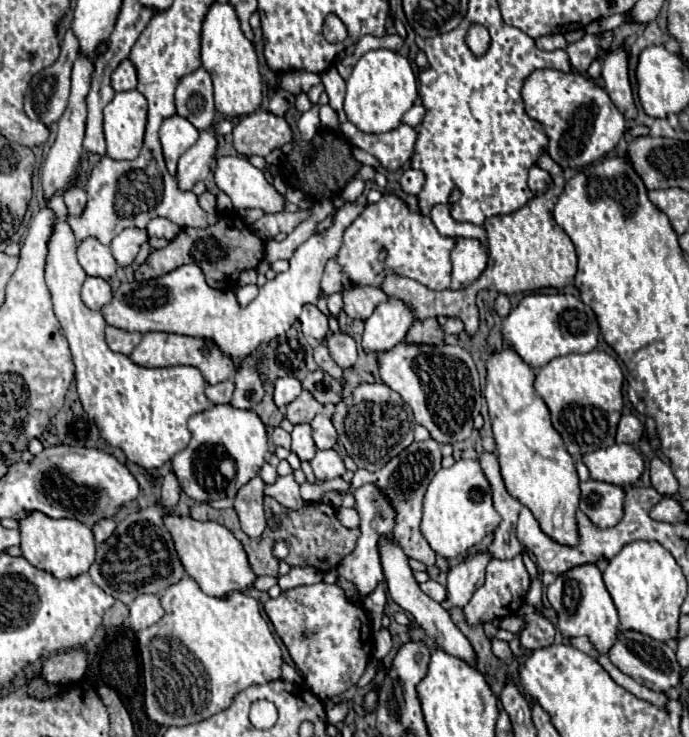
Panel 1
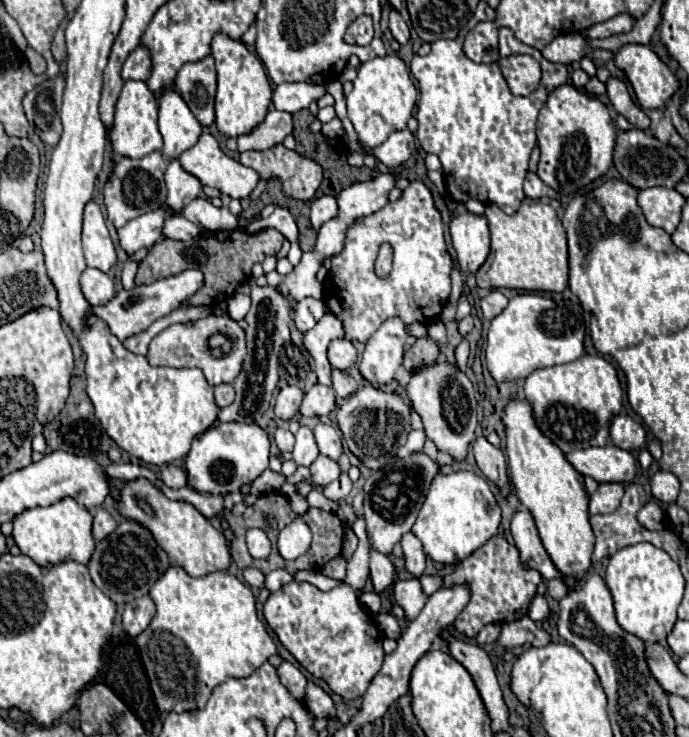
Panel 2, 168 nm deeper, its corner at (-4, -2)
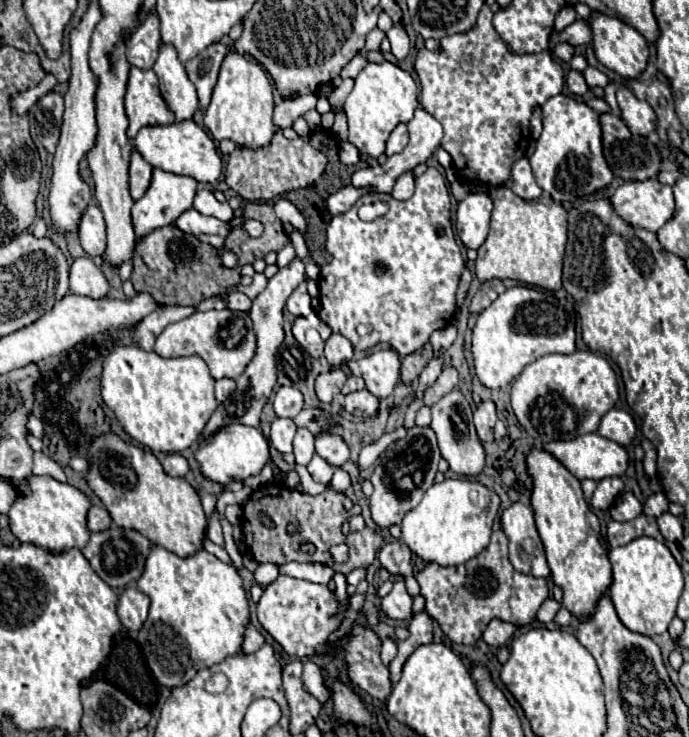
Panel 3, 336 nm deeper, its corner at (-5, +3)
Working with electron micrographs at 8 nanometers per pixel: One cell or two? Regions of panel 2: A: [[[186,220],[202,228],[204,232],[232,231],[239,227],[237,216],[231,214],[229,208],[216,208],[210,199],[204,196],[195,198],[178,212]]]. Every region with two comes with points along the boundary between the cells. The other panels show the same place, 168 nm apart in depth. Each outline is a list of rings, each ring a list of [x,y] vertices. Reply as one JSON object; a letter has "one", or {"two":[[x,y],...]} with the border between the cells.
{"A":"one"}

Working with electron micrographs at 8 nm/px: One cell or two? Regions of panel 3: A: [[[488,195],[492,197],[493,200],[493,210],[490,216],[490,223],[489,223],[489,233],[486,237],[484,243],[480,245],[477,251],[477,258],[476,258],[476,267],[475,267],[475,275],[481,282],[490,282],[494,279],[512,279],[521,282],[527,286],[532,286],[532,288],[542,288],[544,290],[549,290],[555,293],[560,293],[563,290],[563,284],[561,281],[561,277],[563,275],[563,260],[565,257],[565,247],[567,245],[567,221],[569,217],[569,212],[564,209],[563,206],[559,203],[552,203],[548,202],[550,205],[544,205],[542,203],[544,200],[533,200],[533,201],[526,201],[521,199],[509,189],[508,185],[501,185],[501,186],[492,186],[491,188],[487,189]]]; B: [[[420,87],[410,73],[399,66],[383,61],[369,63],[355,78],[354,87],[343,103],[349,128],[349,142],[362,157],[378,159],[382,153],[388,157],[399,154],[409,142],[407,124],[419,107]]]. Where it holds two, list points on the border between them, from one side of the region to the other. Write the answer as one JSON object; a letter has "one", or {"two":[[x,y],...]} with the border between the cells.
{"A":"one","B":{"two":[[406,124],[400,122],[389,133],[384,144],[385,152]]}}

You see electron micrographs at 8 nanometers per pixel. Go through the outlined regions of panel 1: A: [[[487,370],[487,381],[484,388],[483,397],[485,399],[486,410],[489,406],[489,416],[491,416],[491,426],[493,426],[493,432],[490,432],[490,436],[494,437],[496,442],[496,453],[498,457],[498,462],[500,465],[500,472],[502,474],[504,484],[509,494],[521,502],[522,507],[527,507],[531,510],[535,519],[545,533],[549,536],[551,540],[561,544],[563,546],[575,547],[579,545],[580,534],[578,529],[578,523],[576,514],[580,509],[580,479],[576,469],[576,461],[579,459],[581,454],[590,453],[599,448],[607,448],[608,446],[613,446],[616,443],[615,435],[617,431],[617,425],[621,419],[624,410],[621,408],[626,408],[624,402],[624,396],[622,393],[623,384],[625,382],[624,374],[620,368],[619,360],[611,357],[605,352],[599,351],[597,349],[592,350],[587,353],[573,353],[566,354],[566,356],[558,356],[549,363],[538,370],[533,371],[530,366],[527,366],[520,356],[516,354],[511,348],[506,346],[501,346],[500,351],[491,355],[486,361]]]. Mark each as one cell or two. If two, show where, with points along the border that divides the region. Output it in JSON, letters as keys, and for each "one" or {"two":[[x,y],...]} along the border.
{"A":{"two":[[535,371],[532,383],[534,392],[546,405],[550,424],[566,450],[577,458]]}}

